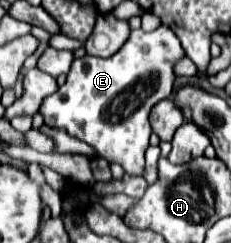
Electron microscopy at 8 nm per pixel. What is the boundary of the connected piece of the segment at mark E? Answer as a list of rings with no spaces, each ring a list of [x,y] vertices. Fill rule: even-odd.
[[[158,26],[154,32],[134,30],[126,44],[110,58],[94,58],[82,56],[72,62],[72,70],[68,72],[66,84],[58,88],[52,96],[48,96],[40,108],[44,114],[44,122],[48,126],[64,128],[70,136],[90,144],[94,148],[96,158],[104,158],[110,164],[120,164],[128,176],[142,176],[144,174],[144,152],[150,140],[150,124],[148,114],[154,104],[168,98],[174,86],[174,62],[184,56],[182,44],[178,36],[168,26]]]

